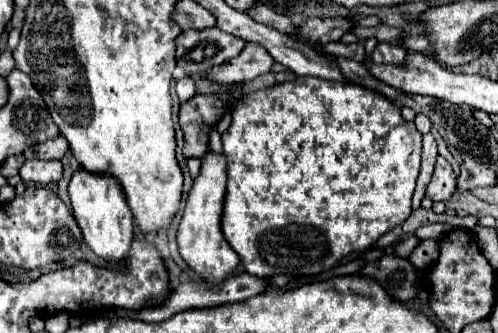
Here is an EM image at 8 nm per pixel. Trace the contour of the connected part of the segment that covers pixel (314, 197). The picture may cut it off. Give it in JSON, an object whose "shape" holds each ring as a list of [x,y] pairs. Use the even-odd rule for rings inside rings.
{"shape":[[[298,77],[296,81],[276,83],[256,95],[248,95],[240,101],[232,111],[232,123],[228,131],[222,135],[224,157],[228,165],[228,185],[226,185],[226,199],[222,207],[222,233],[230,247],[238,253],[244,269],[256,277],[270,277],[274,273],[298,277],[298,275],[316,275],[354,251],[364,251],[372,243],[378,241],[386,231],[396,225],[402,225],[408,215],[412,213],[410,199],[416,187],[416,177],[420,171],[420,151],[422,151],[422,135],[416,131],[414,123],[402,119],[400,109],[392,105],[386,97],[376,91],[370,91],[362,85],[354,83],[338,83],[338,81],[320,81],[312,77]]]}

